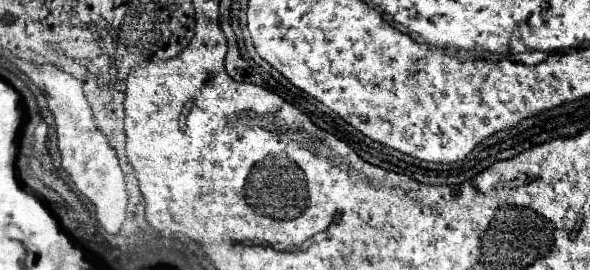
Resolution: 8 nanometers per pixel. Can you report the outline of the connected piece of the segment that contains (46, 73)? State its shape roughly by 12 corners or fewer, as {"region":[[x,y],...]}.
{"region":[[20,61],[46,95],[62,169],[106,233],[126,213],[124,173],[82,83]]}

